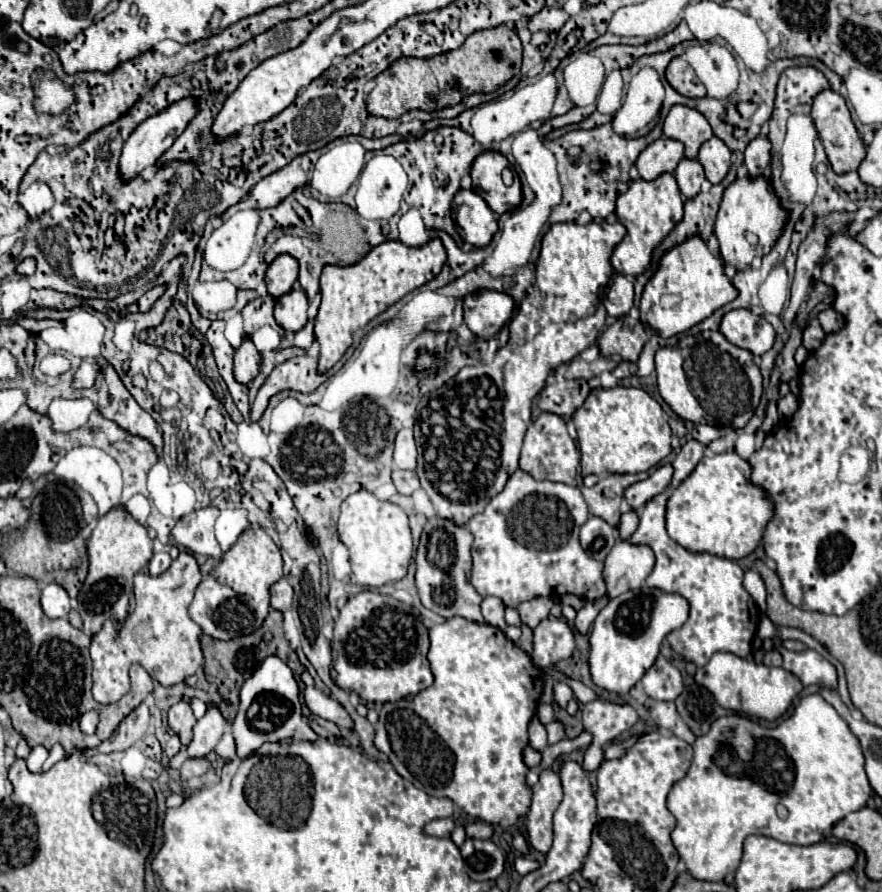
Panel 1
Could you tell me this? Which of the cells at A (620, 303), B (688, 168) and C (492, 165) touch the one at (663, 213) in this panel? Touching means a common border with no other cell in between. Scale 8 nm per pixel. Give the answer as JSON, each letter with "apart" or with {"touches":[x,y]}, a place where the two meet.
{"A":{"touches":[623,274]},"B":{"touches":[678,186]},"C":"apart"}

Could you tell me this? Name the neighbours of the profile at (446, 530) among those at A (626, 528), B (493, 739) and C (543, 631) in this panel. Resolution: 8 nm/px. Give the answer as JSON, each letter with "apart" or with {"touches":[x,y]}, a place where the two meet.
{"A":"apart","B":{"touches":[465,618]},"C":"apart"}

